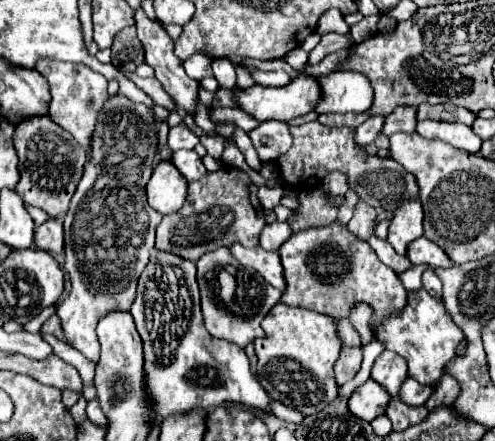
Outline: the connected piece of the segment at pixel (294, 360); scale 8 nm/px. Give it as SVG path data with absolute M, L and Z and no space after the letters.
M279 302L273 306L269 316L265 316L261 326L267 338L255 342L259 358L257 374L269 398L299 410L303 416L329 406L339 396L333 364L341 352L341 338L335 320L313 310L293 308Z

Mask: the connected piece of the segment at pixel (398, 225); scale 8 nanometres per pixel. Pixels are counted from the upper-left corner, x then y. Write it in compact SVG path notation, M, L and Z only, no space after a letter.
M407 200L395 210L387 240L395 252L405 254L407 244L419 236L423 236L423 208L419 200Z

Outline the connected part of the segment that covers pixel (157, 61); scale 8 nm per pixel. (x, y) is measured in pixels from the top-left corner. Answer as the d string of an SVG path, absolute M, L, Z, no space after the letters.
M141 8L135 10L133 18L135 18L135 26L137 26L137 36L145 48L145 62L155 68L155 78L161 82L165 92L175 100L175 104L185 108L185 112L193 114L195 102L197 102L197 80L193 80L185 74L183 62L173 54L173 40L169 38L165 28L157 20L151 20Z

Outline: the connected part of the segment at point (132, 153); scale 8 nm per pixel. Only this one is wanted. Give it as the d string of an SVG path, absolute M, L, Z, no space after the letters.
M123 94L109 96L105 100L97 124L91 136L91 152L85 164L83 178L73 194L69 210L65 214L65 272L71 278L71 294L57 306L57 314L63 320L65 338L81 354L97 362L99 340L95 326L101 318L115 310L129 310L135 300L135 288L141 272L149 264L155 244L155 228L161 222L161 214L147 204L145 186L151 178L157 160L157 118L139 102L131 102Z

